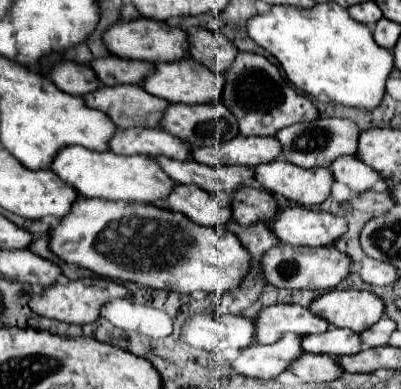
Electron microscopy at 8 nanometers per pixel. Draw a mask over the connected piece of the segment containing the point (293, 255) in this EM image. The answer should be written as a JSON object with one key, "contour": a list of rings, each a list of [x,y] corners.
{"contour":[[[277,244],[269,248],[261,258],[261,272],[265,284],[271,284],[275,288],[307,288],[307,290],[333,290],[351,270],[351,260],[341,254],[337,248],[311,248],[311,246],[289,246],[289,244]]]}

